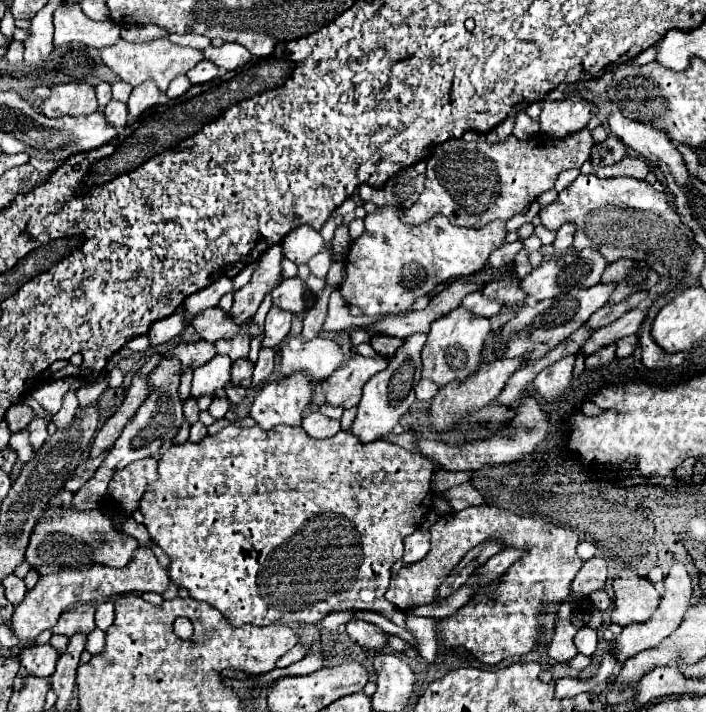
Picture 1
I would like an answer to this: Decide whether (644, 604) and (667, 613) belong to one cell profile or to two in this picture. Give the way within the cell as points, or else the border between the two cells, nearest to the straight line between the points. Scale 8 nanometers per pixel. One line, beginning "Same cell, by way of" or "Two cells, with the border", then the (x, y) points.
Two cells, with the border (624, 627), (648, 621), (658, 610), (661, 596)

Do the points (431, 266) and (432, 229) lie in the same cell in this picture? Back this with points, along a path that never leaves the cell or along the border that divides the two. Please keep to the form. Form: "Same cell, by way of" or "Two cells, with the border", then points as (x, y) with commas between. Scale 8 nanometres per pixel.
Same cell, by way of (428, 254)

